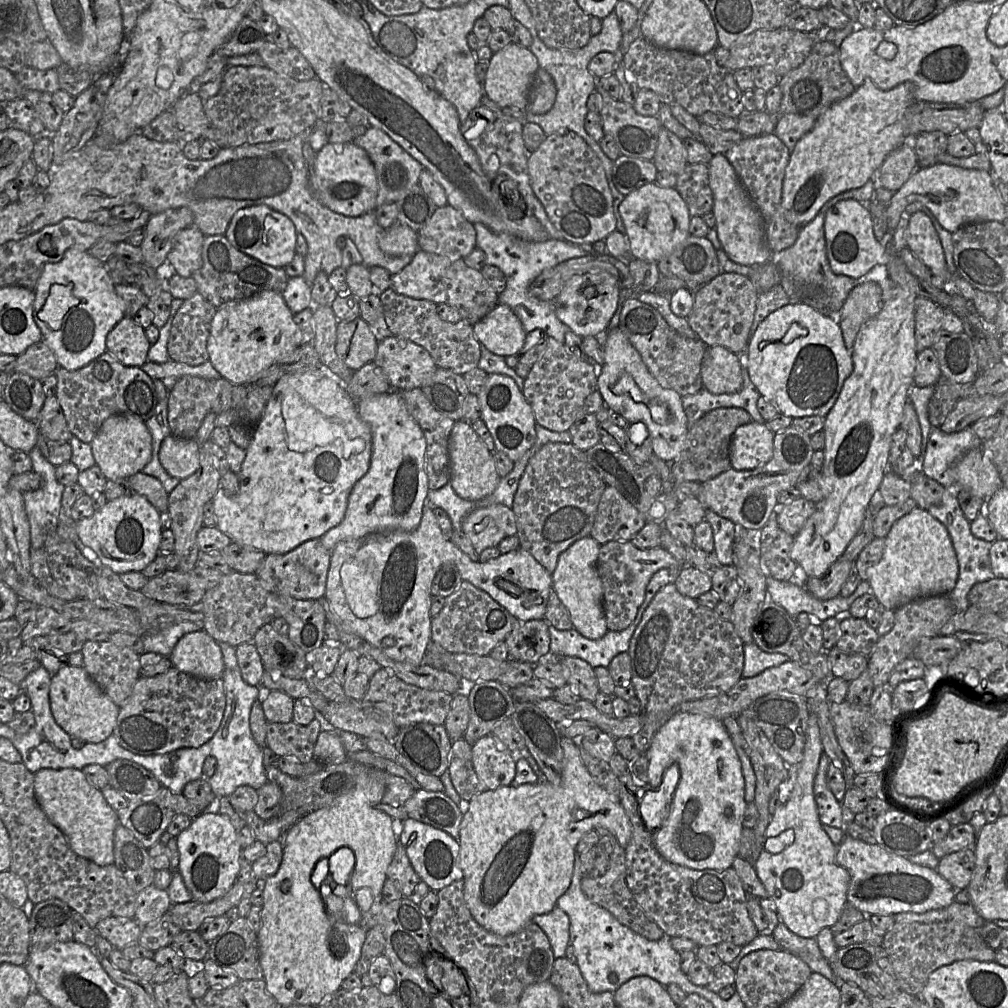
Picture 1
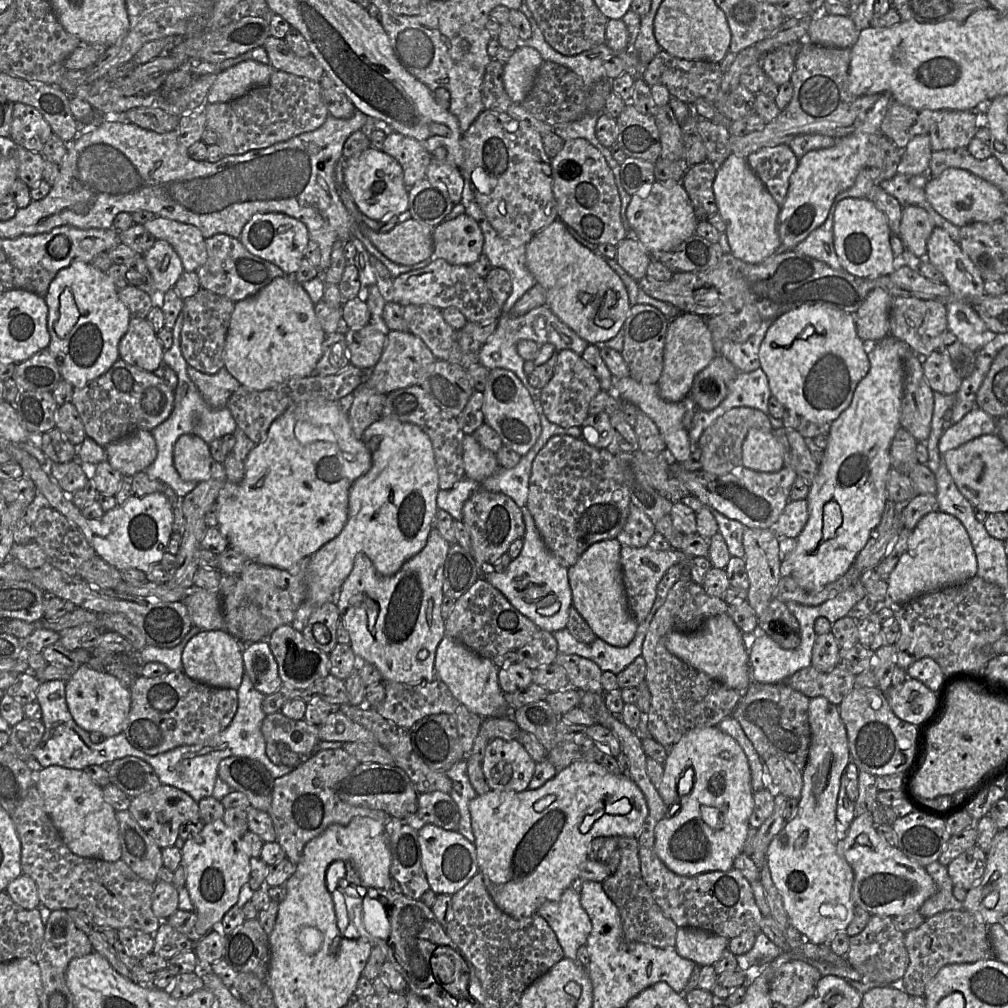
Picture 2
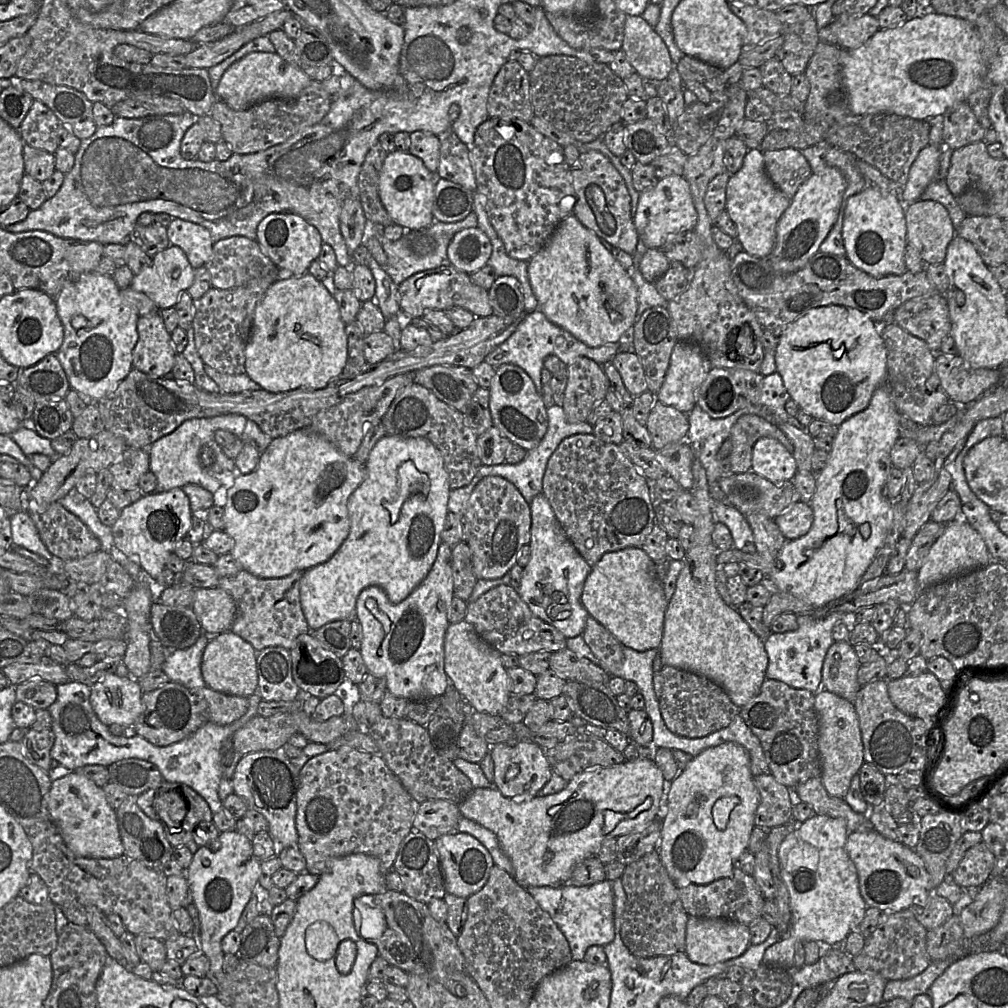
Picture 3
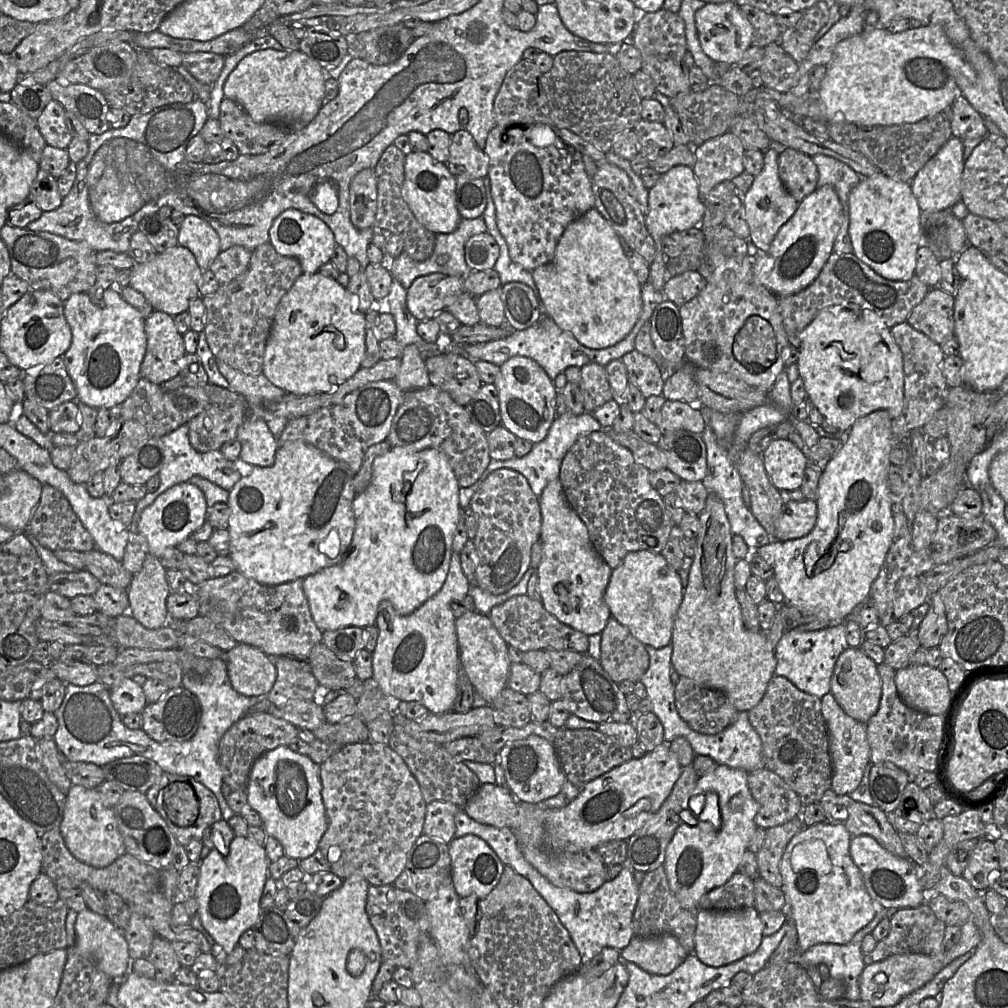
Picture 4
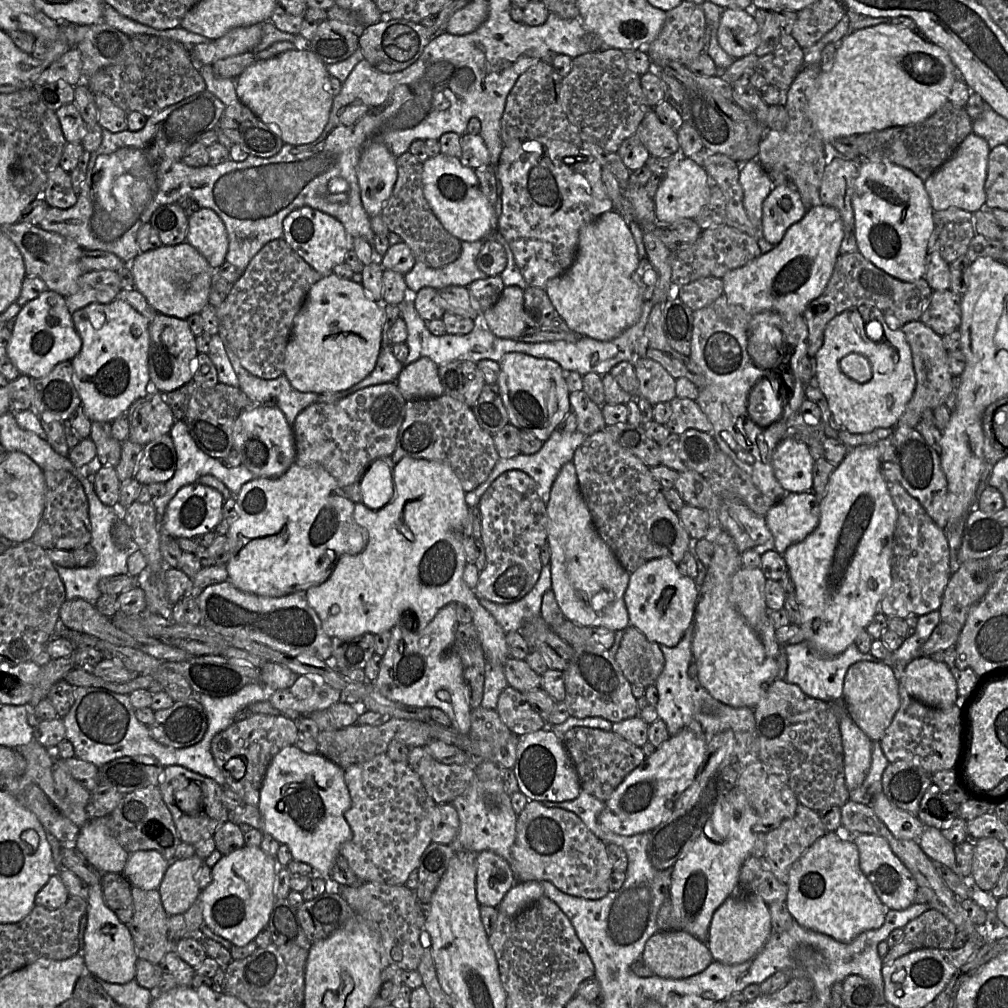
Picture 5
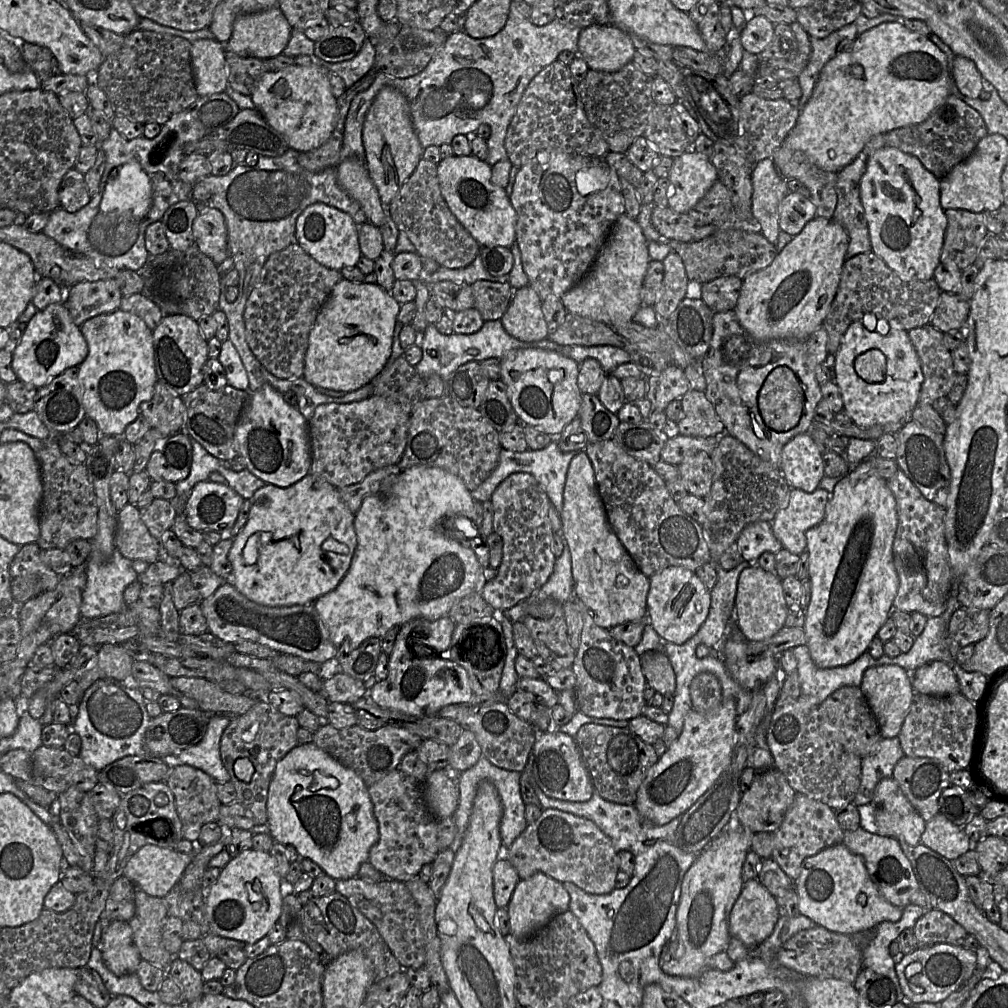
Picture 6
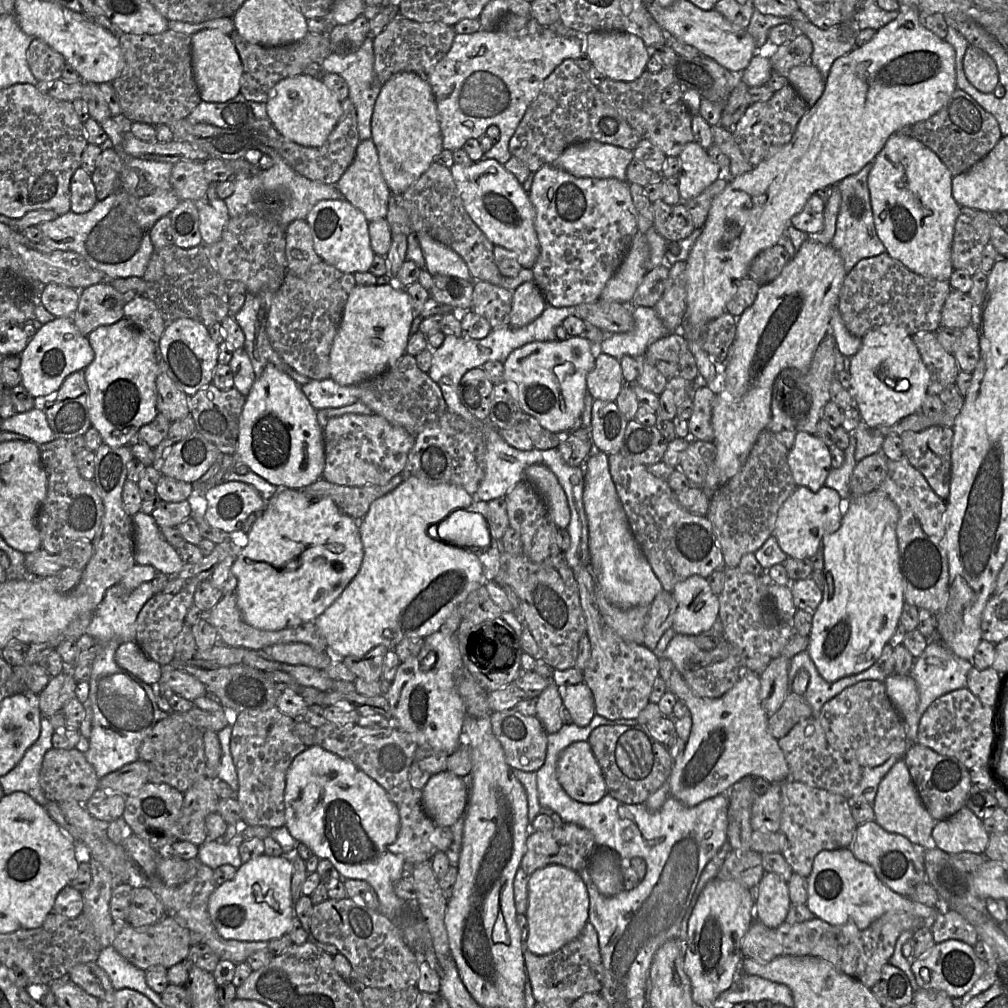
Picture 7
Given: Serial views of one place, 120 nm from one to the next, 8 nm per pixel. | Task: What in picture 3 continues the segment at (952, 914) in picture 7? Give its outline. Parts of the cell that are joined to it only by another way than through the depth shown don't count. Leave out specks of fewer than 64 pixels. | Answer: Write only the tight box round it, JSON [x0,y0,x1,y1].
[852,910,931,981]

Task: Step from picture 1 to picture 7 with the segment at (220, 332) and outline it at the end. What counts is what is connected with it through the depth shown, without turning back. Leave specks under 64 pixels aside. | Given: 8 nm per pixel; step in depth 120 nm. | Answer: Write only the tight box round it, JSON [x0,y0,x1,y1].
[330,283,415,386]

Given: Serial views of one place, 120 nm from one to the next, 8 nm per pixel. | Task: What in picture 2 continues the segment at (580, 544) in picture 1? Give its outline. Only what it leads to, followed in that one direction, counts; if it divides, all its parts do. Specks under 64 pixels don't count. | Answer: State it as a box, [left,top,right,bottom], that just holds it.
[568,539,639,647]

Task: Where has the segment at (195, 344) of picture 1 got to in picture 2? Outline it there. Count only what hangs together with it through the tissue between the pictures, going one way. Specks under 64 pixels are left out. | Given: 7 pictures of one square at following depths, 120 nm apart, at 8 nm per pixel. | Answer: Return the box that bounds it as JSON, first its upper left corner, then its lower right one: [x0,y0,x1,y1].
[180,288,234,374]

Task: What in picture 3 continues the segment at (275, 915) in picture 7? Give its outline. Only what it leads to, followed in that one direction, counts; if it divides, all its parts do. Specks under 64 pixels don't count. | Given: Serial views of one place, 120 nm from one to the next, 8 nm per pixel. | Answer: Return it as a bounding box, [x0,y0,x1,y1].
[185,830,261,991]

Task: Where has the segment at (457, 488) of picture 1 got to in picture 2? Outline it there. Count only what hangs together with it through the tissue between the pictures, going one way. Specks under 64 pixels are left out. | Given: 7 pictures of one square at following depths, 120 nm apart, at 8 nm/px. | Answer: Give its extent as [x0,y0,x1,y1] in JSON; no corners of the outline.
[462,435,499,482]

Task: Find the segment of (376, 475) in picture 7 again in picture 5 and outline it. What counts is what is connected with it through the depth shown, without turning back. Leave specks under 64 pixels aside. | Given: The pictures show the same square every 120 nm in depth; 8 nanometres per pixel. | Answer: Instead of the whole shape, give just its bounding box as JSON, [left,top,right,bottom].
[292,382,406,488]

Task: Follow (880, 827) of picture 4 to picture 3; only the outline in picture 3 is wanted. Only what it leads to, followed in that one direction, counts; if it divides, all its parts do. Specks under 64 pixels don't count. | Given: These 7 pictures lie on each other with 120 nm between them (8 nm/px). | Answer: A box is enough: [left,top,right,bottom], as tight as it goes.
[791,777,872,833]

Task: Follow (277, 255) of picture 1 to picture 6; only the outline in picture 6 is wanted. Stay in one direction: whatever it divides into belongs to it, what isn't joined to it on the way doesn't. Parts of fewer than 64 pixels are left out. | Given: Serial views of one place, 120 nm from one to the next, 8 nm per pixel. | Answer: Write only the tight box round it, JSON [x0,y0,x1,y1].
[295,202,362,271]

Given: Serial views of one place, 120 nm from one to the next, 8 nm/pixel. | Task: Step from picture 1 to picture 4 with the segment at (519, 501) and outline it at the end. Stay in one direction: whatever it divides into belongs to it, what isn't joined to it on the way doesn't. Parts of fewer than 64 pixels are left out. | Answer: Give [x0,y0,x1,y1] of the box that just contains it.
[559,431,677,569]

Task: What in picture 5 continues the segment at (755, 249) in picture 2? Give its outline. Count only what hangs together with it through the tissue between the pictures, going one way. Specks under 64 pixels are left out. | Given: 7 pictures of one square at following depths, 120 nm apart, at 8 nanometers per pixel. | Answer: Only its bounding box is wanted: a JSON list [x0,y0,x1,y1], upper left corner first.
[762,185,808,245]

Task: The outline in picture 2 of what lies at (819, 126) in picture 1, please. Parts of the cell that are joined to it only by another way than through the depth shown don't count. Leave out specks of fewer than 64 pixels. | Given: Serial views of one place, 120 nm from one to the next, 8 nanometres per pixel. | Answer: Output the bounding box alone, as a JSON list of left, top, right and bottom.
[778,132,879,250]

